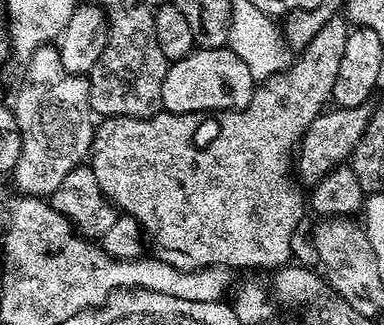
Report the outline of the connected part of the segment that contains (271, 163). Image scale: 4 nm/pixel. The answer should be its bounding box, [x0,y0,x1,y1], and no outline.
[88,17,352,271]

